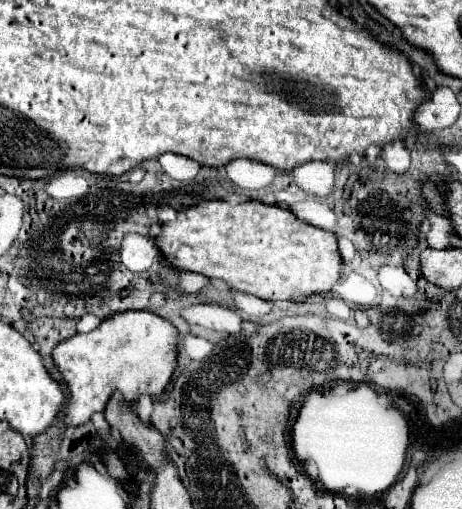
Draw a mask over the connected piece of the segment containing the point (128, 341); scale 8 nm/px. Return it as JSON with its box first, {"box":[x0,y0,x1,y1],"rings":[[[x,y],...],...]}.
{"box":[53,311,177,425],"rings":[[[123,311],[113,319],[103,319],[103,323],[89,333],[77,333],[61,341],[53,351],[53,359],[71,393],[67,403],[67,425],[87,423],[93,413],[105,411],[115,391],[121,391],[125,403],[131,407],[141,395],[149,395],[155,401],[163,399],[177,367],[177,355],[177,327],[151,311]]]}

